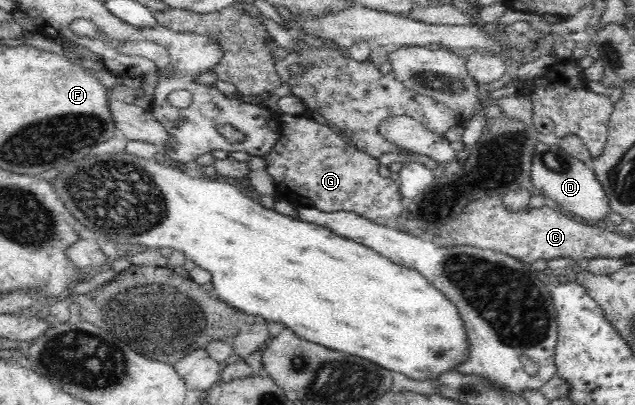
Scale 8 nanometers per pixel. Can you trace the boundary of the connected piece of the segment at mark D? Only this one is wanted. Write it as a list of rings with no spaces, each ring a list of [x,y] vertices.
[[[536,143],[533,146],[532,167],[530,167],[531,181],[536,193],[544,194],[550,204],[564,211],[577,214],[586,220],[607,220],[611,212],[609,202],[600,181],[594,171],[586,163],[572,157],[562,150],[559,143]]]

